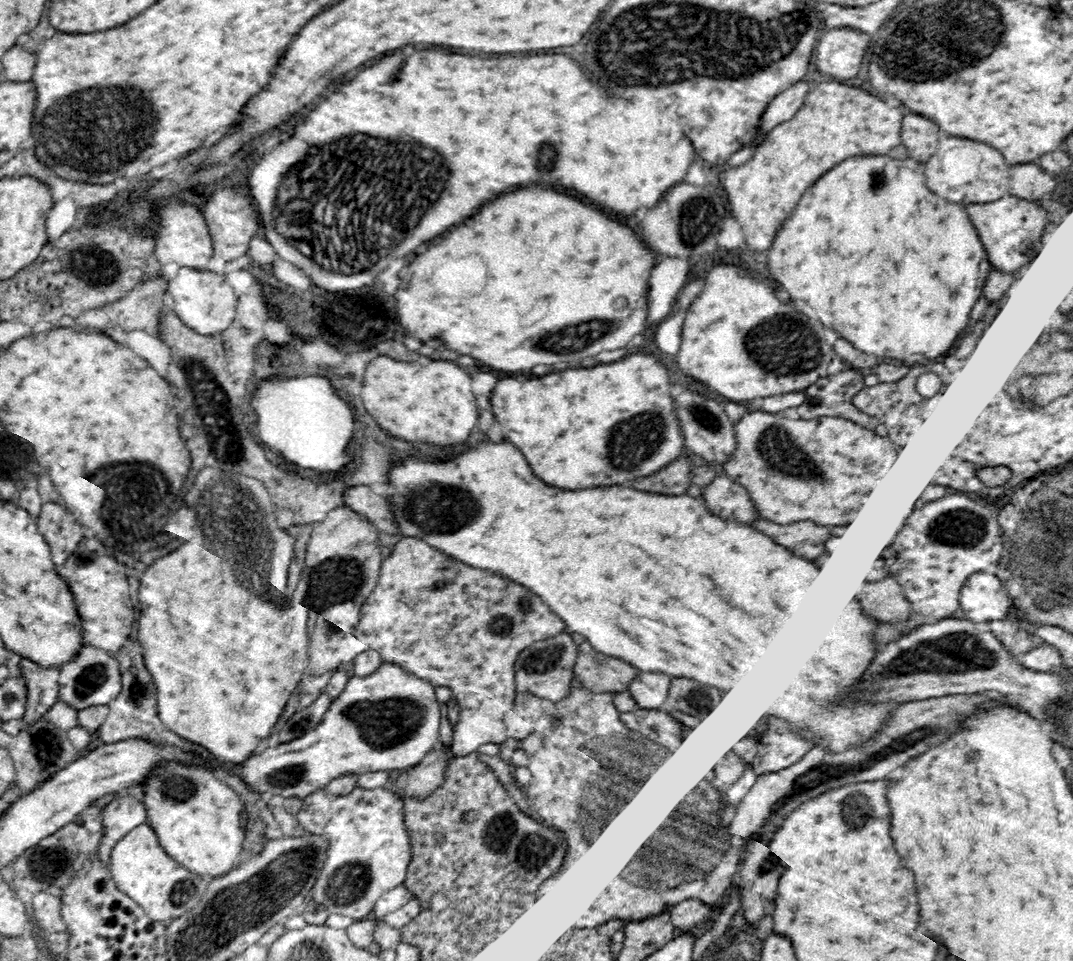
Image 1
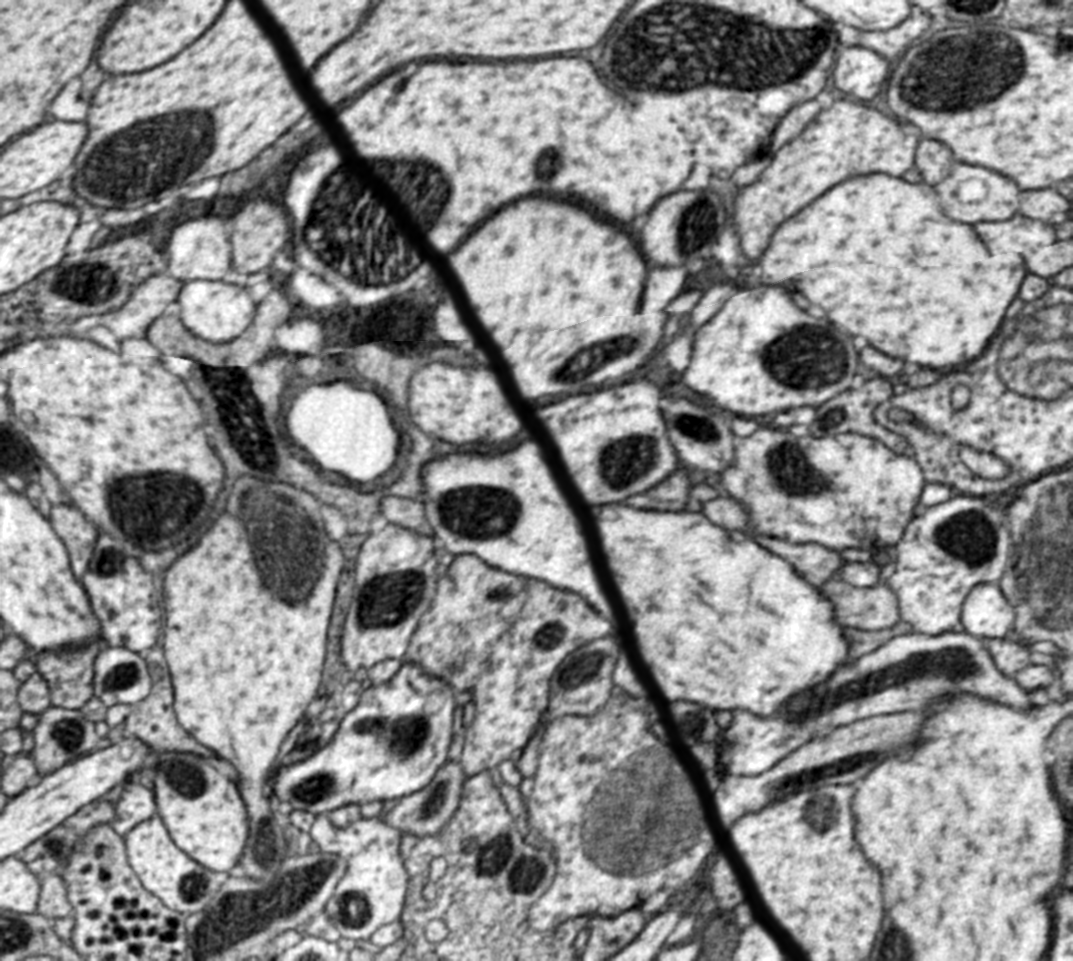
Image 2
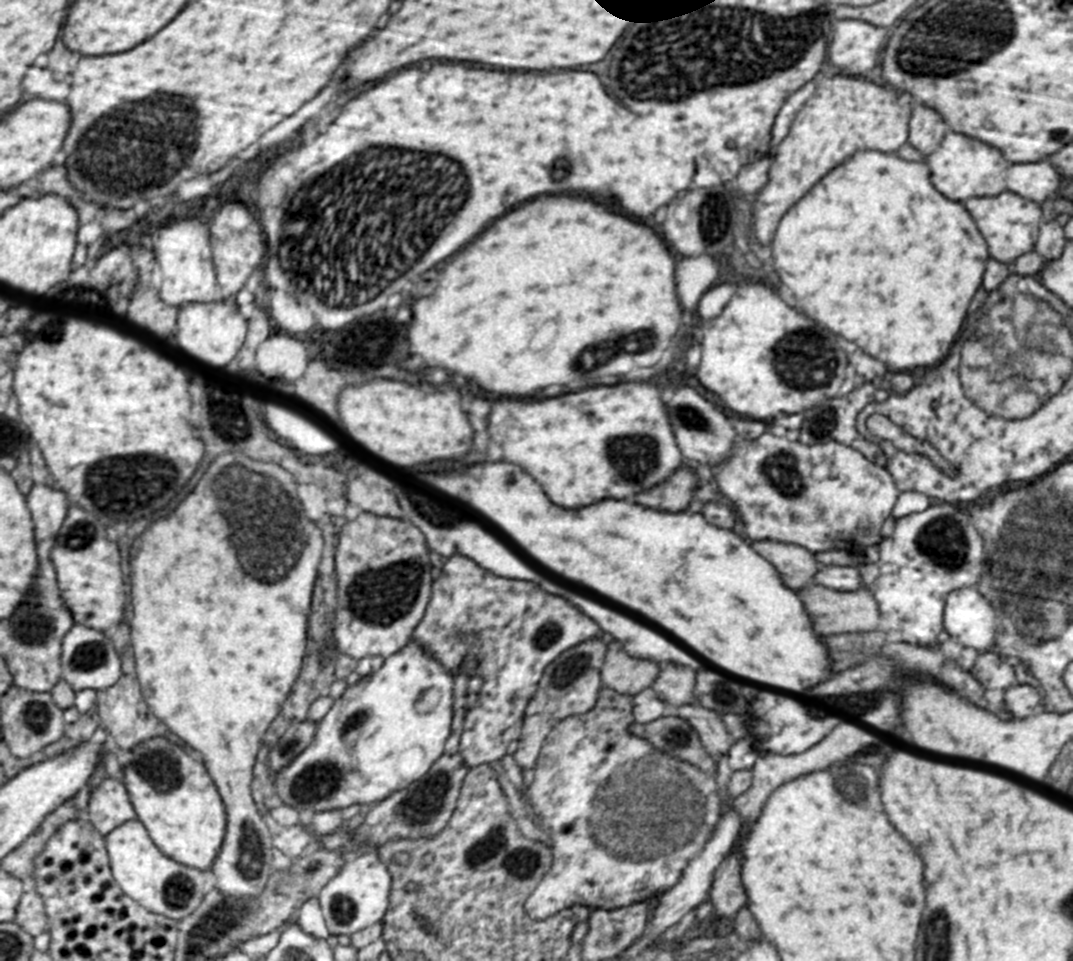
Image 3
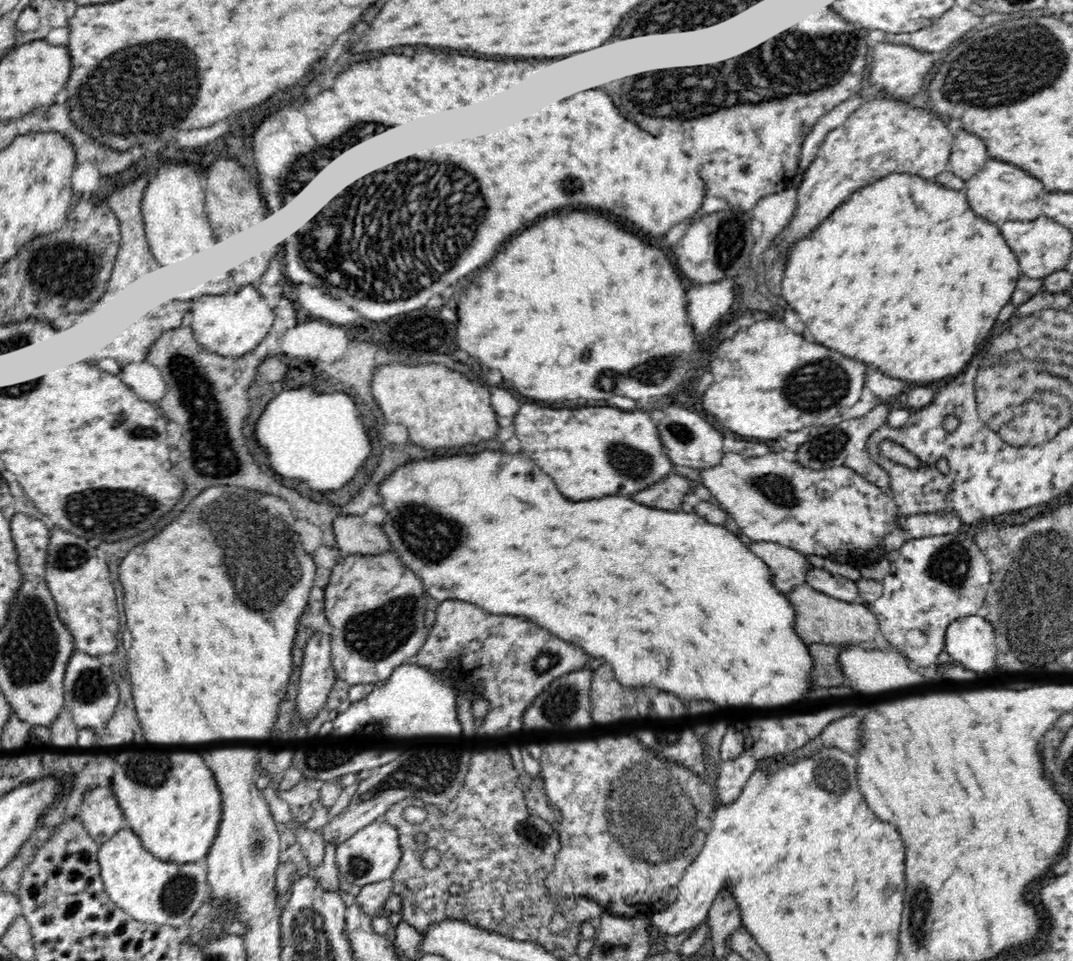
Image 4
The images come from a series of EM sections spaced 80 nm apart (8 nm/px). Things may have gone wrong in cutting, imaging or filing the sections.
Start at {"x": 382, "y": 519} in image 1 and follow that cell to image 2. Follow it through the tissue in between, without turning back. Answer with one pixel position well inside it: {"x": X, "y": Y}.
{"x": 402, "y": 512}

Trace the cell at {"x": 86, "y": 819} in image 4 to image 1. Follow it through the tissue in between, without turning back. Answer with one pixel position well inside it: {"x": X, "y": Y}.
{"x": 120, "y": 815}

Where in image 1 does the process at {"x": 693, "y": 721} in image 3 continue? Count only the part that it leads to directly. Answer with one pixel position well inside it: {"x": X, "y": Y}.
{"x": 727, "y": 766}

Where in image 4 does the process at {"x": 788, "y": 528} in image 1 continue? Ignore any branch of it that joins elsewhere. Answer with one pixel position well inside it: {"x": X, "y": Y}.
{"x": 787, "y": 566}

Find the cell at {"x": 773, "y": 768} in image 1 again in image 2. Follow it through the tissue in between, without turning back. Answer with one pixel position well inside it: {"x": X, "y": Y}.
{"x": 901, "y": 677}

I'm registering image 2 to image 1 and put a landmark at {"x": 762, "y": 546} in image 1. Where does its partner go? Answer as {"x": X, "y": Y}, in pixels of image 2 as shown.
{"x": 782, "y": 570}

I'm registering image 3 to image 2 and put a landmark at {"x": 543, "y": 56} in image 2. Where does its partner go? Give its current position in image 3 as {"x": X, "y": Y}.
{"x": 551, "y": 71}

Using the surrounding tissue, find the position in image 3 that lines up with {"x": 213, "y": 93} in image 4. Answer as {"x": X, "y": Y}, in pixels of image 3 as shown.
{"x": 219, "y": 133}

